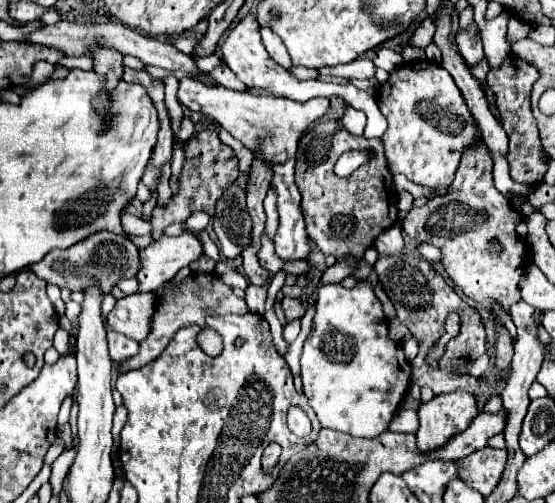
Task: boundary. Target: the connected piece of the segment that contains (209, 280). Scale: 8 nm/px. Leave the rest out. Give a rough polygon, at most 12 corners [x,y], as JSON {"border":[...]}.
{"border":[[190,274],[152,290],[156,310],[138,354],[118,372],[152,362],[172,334],[206,316],[248,306],[216,274]]}

